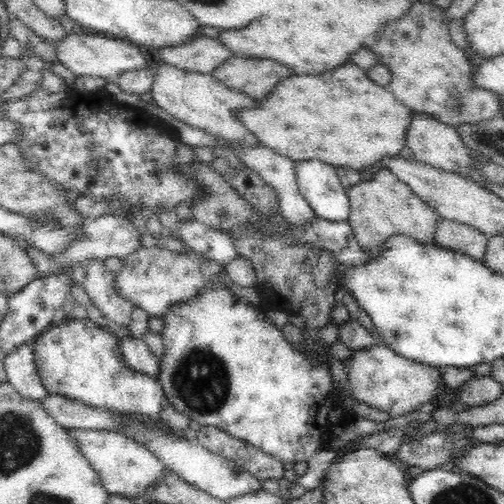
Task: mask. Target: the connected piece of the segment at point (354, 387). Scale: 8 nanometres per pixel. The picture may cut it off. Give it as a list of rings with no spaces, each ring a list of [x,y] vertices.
[[[385,344],[354,351],[350,358],[344,360],[344,366],[350,396],[394,417],[406,415],[410,410],[418,410],[424,402],[432,402],[444,381],[444,376],[440,380],[440,372],[434,370],[434,367],[404,358]]]

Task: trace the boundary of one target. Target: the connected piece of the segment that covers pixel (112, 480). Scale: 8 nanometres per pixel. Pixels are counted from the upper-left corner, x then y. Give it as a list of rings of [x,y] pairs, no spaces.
[[[66,428],[69,435],[77,440],[81,452],[85,453],[86,460],[92,464],[93,469],[100,476],[101,484],[105,485],[106,492],[110,495],[122,497],[142,496],[148,492],[148,488],[170,474],[169,468],[154,456],[148,448],[142,446],[129,436],[116,431],[82,430],[78,428]]]

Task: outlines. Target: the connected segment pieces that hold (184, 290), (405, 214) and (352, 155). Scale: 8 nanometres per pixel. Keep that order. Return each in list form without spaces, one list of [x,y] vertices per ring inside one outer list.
[[[156,245],[140,247],[136,252],[122,259],[122,267],[117,271],[118,293],[134,306],[145,310],[149,316],[163,317],[163,314],[176,303],[192,299],[202,292],[202,288],[210,281],[216,281],[226,287],[220,279],[220,270],[225,269],[211,258],[200,252],[174,253],[170,249],[161,249]]]
[[[382,167],[375,172],[375,178],[364,180],[347,188],[350,223],[354,238],[358,244],[370,253],[385,250],[385,244],[394,235],[406,235],[424,244],[434,245],[437,222],[440,216],[430,208],[420,196],[413,193],[408,184],[404,184],[388,168]]]
[[[346,63],[341,67],[333,68],[332,71],[328,71],[322,76],[294,73],[294,76],[288,76],[286,80],[282,80],[282,82],[274,88],[272,96],[266,96],[264,99],[257,101],[257,105],[255,107],[242,110],[239,115],[241,123],[257,137],[263,147],[271,149],[281,156],[290,158],[292,161],[296,162],[306,160],[321,161],[334,167],[348,167],[360,171],[366,168],[366,166],[374,165],[377,162],[384,163],[386,159],[393,159],[394,156],[399,156],[402,149],[406,147],[405,132],[408,131],[414,110],[402,104],[401,101],[400,104],[398,104],[394,98],[396,97],[394,97],[394,94],[390,94],[388,89],[370,81],[369,74],[366,73],[364,69],[356,66],[355,64]]]

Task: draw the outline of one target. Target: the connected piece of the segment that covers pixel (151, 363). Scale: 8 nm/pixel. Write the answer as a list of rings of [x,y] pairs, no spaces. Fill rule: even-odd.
[[[136,337],[117,338],[120,345],[121,355],[125,363],[134,370],[150,375],[150,378],[157,380],[159,373],[159,358],[148,349],[148,345],[142,339]]]

